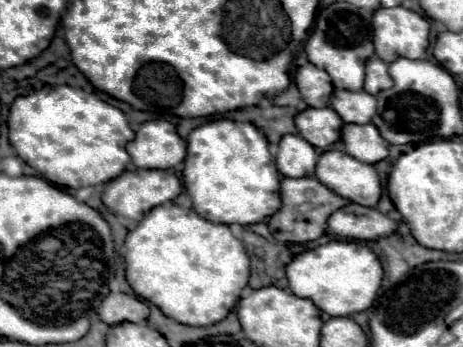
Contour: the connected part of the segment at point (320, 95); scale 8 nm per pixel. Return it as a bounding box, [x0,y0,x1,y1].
[295,63,333,107]

